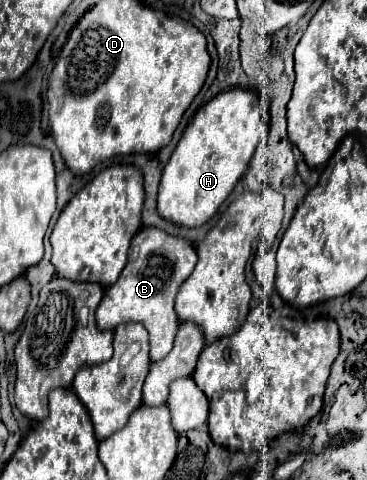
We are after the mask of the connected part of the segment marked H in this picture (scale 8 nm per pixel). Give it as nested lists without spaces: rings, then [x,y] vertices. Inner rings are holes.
[[[249,89],[219,93],[199,107],[163,169],[157,197],[157,211],[161,217],[181,227],[205,225],[247,171],[259,143],[259,127],[259,95]]]

